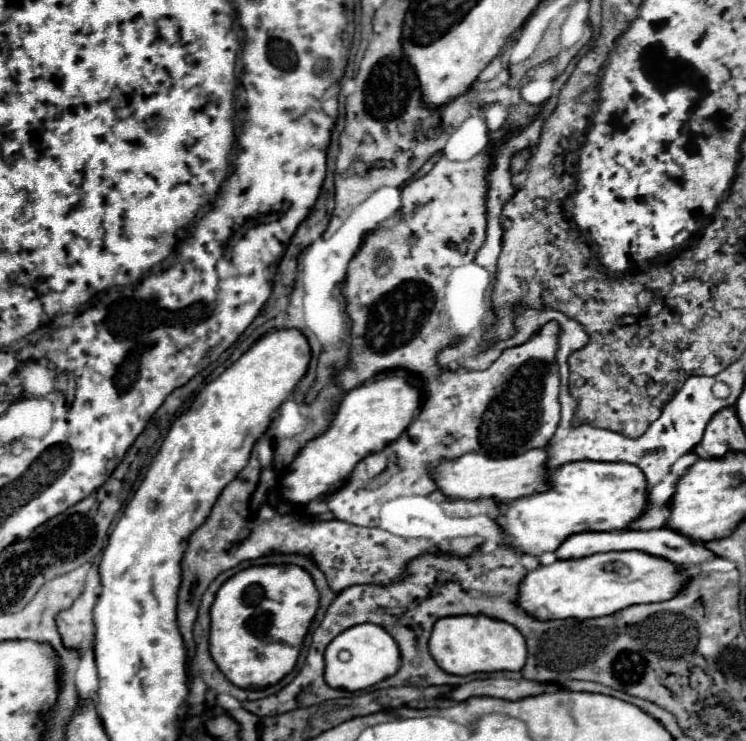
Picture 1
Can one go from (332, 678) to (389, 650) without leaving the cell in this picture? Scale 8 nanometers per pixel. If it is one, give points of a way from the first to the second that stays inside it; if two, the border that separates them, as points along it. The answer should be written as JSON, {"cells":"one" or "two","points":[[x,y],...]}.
{"cells":"one","points":[[360,663]]}

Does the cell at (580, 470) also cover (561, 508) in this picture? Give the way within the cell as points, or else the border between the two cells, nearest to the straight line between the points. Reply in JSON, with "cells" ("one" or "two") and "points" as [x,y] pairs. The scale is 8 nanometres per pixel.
{"cells":"one","points":[[572,493]]}

